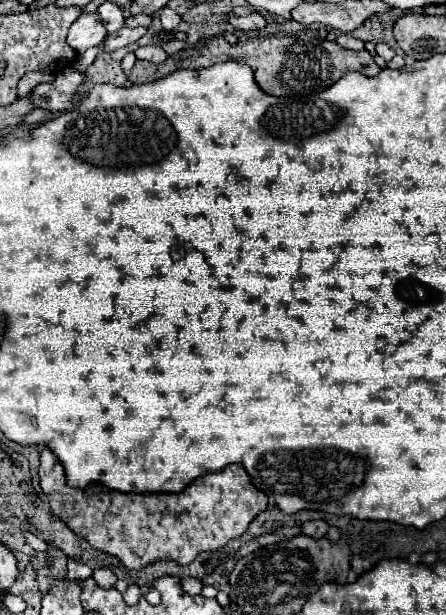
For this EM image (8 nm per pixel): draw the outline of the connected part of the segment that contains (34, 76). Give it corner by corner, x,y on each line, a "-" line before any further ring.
33,71
26,73
17,85
17,94
19,97
28,96
36,85
48,83
54,80
54,75
48,71

